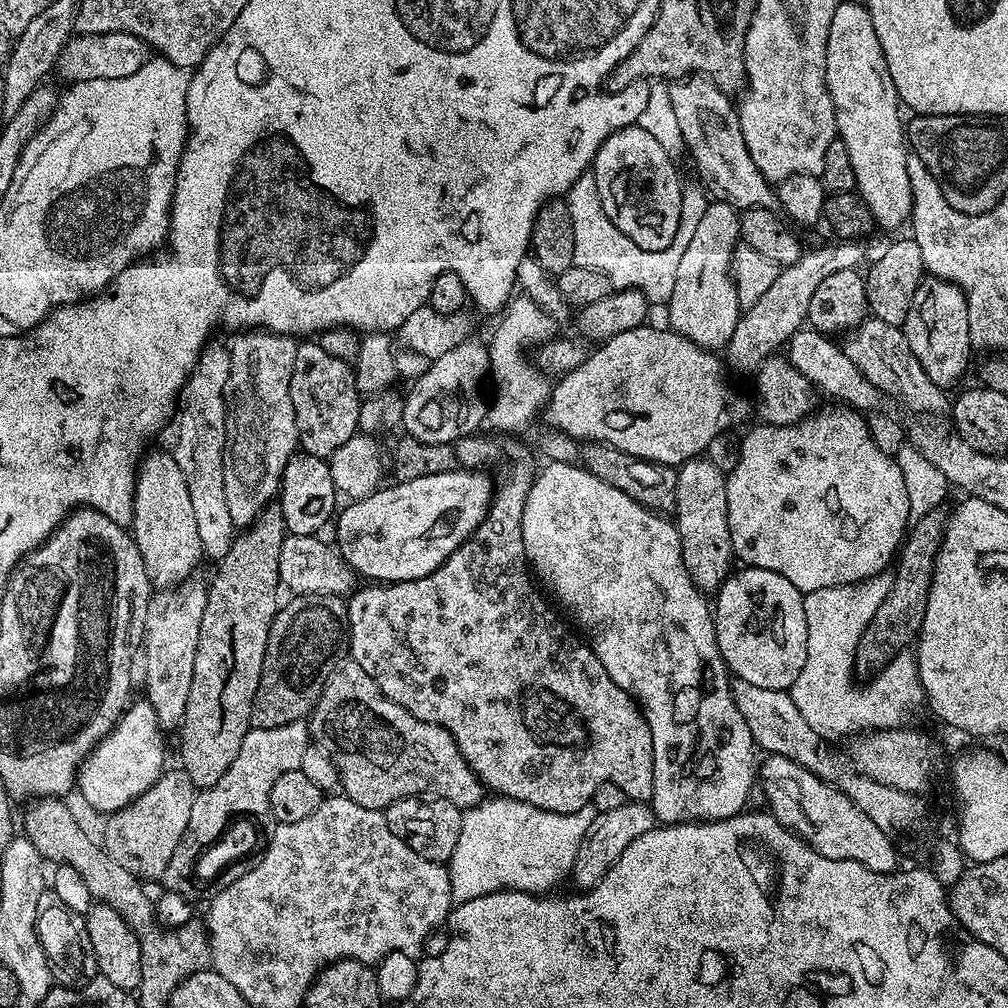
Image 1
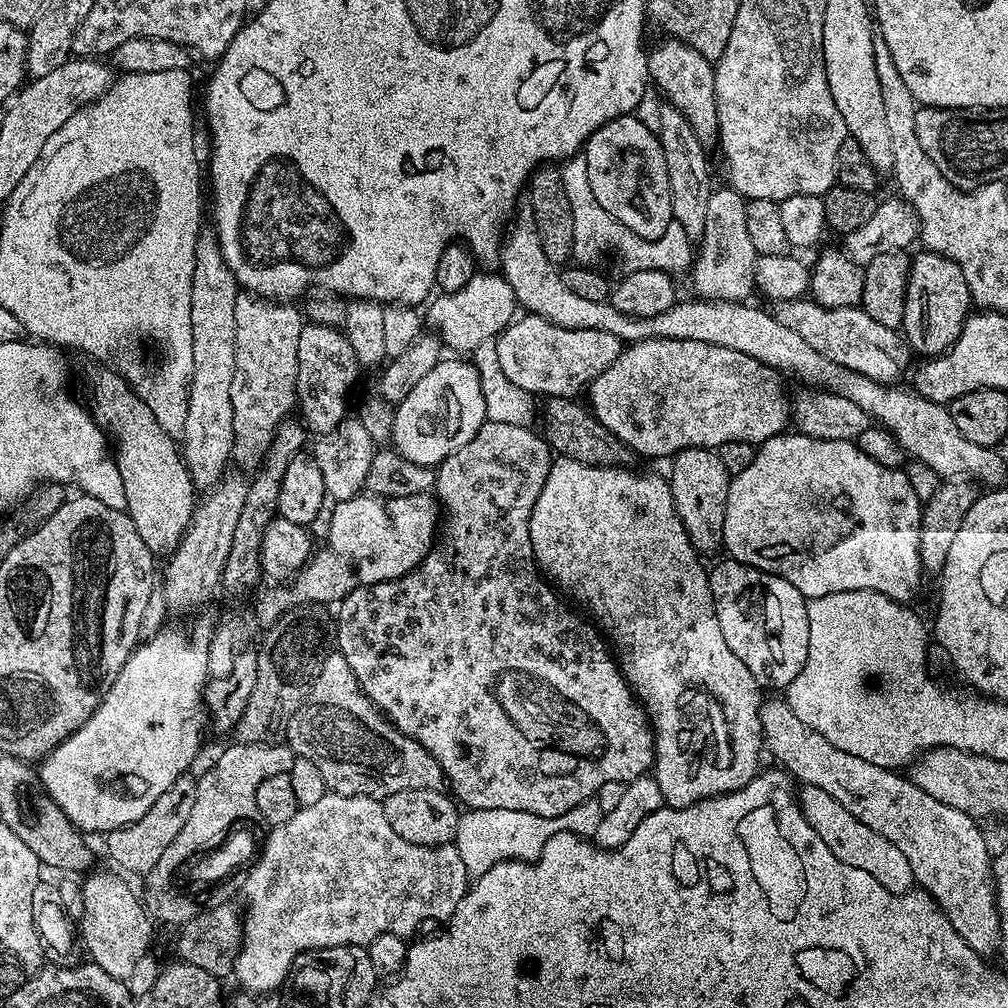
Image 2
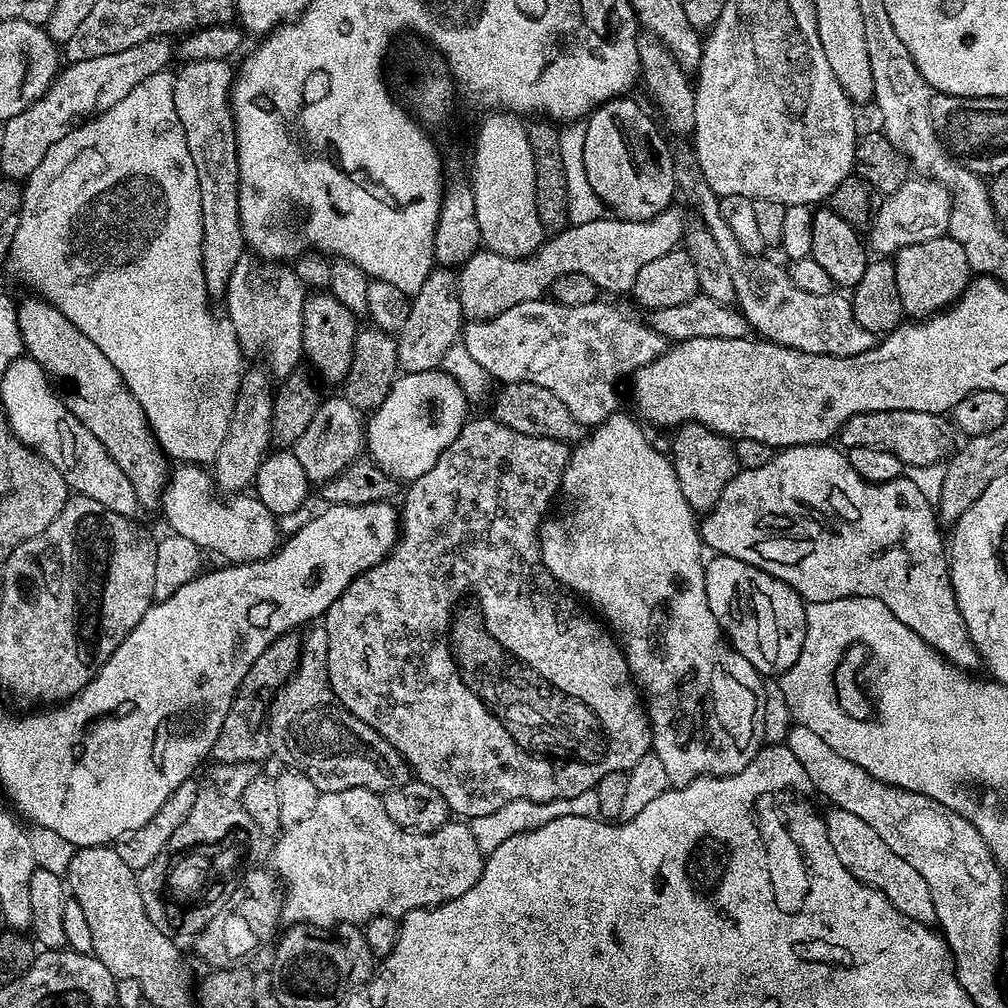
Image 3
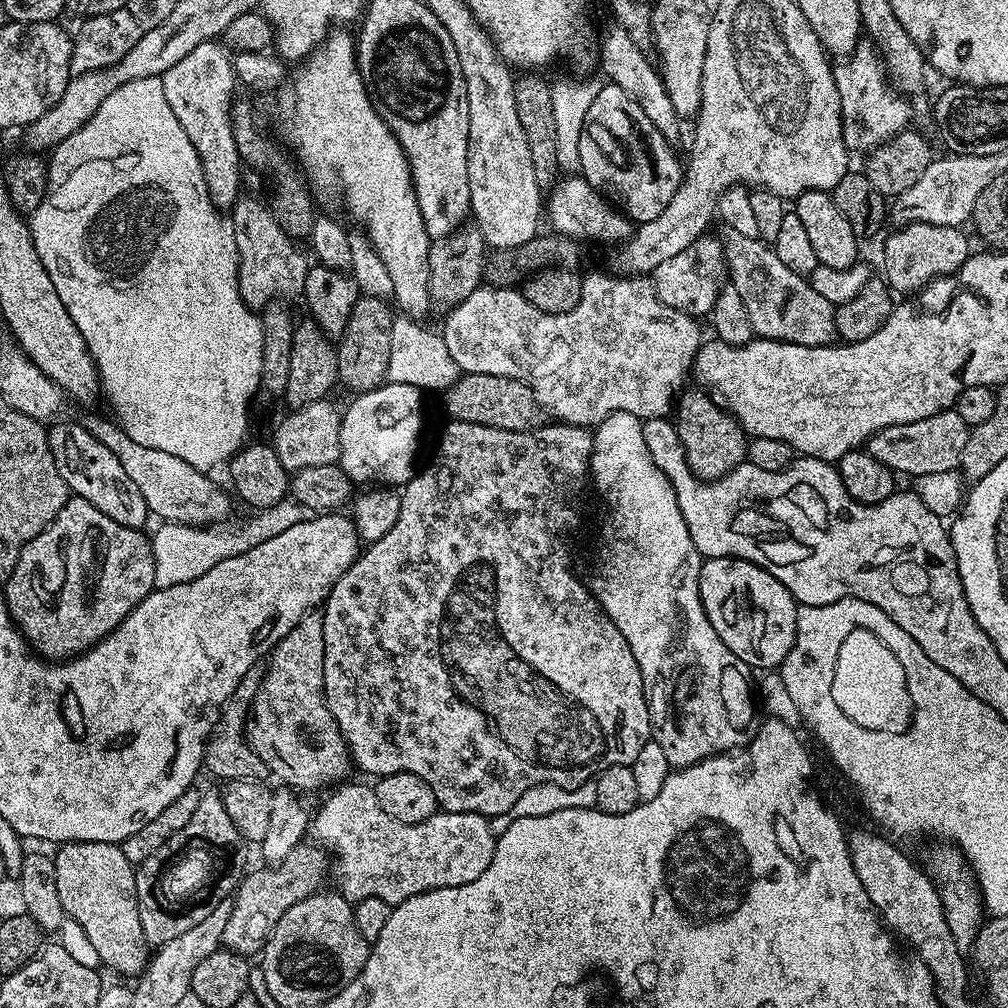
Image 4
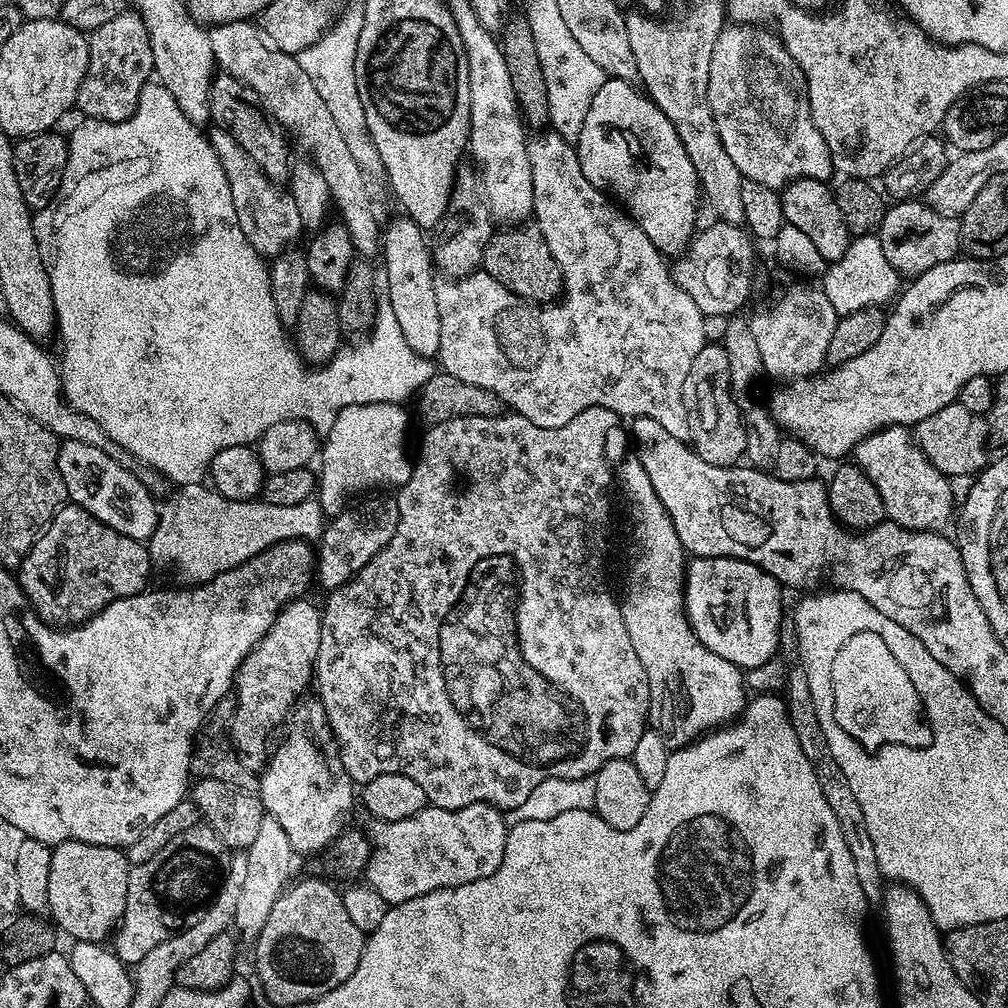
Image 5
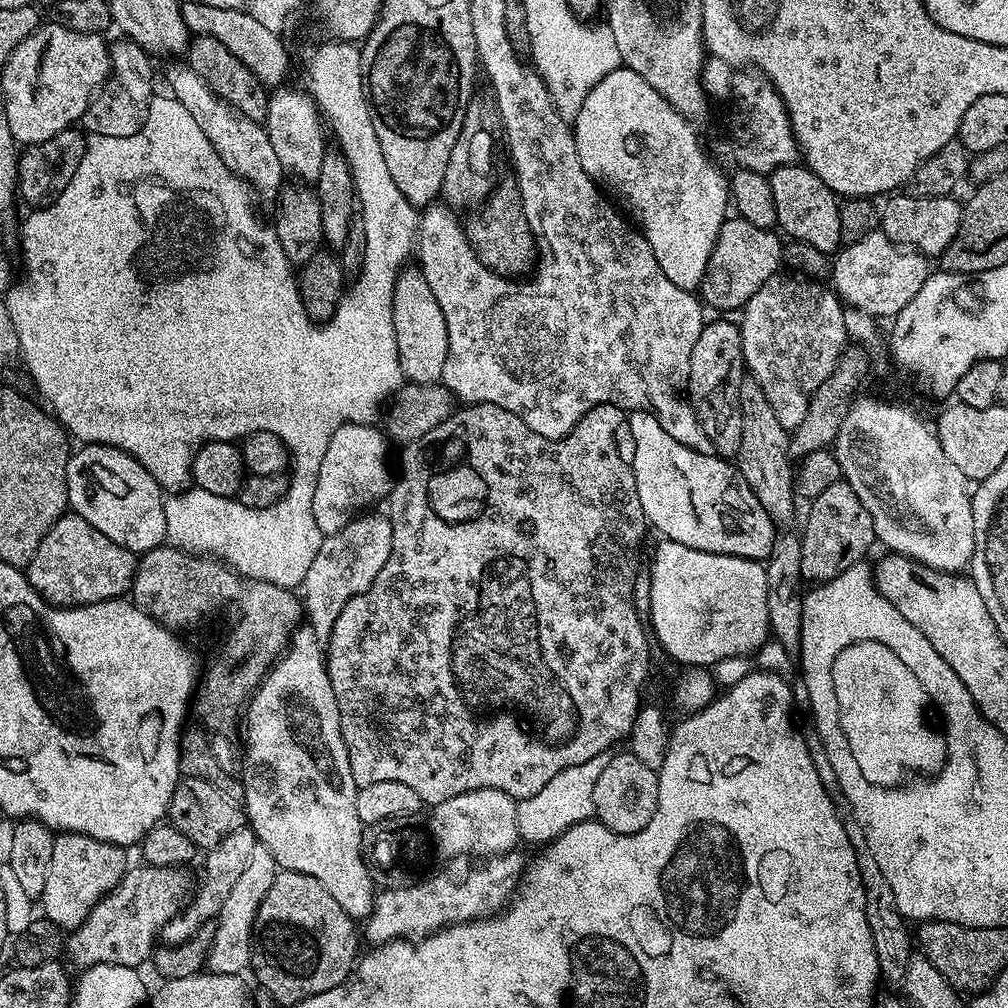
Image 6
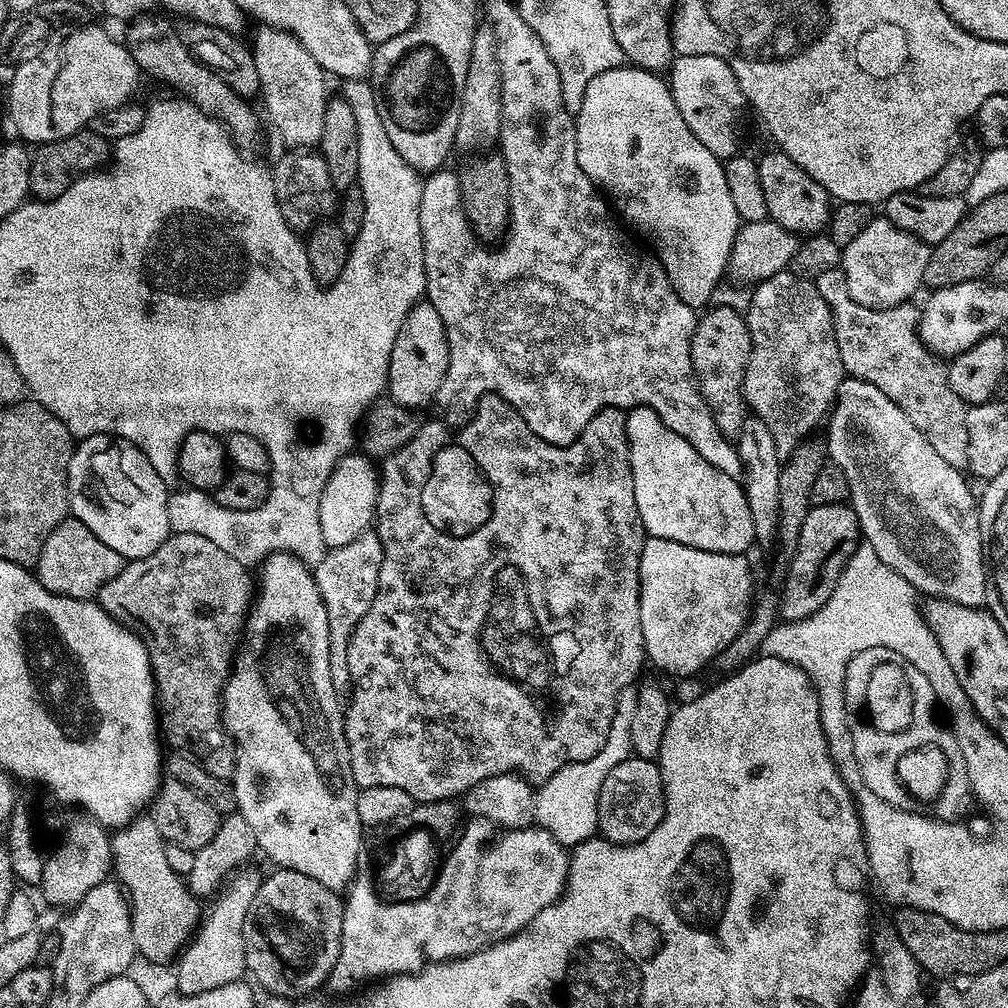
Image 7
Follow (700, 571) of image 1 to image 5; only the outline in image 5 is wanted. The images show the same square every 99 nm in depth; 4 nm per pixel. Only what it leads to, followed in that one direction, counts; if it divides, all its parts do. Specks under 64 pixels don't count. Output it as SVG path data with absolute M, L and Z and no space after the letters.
M704 343L686 373L686 383L682 385L682 402L686 406L686 418L690 424L690 447L698 454L698 458L702 458L702 462L710 462L710 466L719 468L731 468L745 459L746 430L740 417L740 408L732 397L731 386L730 361L726 358L723 343Z

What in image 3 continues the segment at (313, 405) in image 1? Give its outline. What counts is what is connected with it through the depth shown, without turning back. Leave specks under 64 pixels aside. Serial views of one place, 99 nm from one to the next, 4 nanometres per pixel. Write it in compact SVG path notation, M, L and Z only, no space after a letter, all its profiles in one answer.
M316 290L304 301L302 310L302 346L303 359L310 365L311 371L321 381L339 385L350 370L354 358L354 342L358 331L358 318L346 306L327 290Z

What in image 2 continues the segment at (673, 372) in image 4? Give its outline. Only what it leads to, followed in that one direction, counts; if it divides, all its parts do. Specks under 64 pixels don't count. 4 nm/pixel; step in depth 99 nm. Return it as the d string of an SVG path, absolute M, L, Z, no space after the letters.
M531 314L513 319L494 343L506 378L510 378L514 386L522 386L522 390L540 398L579 397L592 380L602 374L602 370L616 361L622 351L622 342L614 338L614 334L604 334L602 330L563 328Z

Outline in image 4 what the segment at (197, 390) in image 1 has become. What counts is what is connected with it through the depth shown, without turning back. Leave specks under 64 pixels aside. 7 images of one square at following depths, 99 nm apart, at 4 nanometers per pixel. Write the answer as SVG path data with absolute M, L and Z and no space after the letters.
M207 40L202 42L202 46L194 46L194 50L186 54L186 58L181 58L174 66L170 66L170 70L164 72L160 81L162 91L166 94L166 102L170 102L170 110L174 110L174 118L182 122L186 138L190 138L194 150L198 150L210 198L216 203L217 208L231 209L242 195L242 161L232 129L232 91L238 88L233 57L226 51L223 43Z

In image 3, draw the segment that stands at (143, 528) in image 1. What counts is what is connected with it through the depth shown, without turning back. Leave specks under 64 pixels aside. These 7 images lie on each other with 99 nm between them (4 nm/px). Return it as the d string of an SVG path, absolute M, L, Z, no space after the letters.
M39 295L29 297L16 305L24 352L58 385L58 395L66 410L70 410L70 414L74 414L74 418L102 442L106 454L118 462L118 470L130 478L137 505L141 509L159 509L164 485L170 475L170 460L160 449L138 398L134 398L124 385L122 374L114 370L114 362L110 362L110 358L106 358L106 354L102 354L102 350L98 350L98 346L94 346L94 342L90 342L90 338L62 314L62 310Z

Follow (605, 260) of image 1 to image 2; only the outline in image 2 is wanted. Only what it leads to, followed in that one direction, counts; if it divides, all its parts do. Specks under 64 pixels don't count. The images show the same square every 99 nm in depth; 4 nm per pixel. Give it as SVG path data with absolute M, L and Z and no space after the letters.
M582 154L568 157L559 169L562 184L566 188L567 201L570 202L574 216L574 244L572 255L581 265L588 266L599 258L603 252L612 251L624 263L625 273L638 270L662 270L669 274L677 274L694 260L694 241L686 234L686 230L674 219L661 240L642 240L622 222L618 222L594 198L594 190L590 186L590 174L586 170L586 158Z

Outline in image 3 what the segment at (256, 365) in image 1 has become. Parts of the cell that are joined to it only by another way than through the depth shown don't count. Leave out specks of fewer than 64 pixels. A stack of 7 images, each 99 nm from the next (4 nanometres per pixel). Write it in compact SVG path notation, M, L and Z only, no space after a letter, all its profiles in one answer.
M245 254L230 274L226 318L234 326L240 351L249 357L261 352L265 360L263 363L273 377L288 376L301 363L304 354L302 310L305 299L306 286L295 267L287 263L261 260L255 254Z

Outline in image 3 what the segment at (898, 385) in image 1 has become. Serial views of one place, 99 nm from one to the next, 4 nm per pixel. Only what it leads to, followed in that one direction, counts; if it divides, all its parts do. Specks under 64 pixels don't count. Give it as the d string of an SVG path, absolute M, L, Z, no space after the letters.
M677 159L674 166L677 191L694 208L701 219L701 225L713 235L714 242L729 267L737 307L757 335L772 343L802 350L804 353L826 354L828 357L854 357L875 347L875 333L858 324L849 297L838 292L820 295L799 290L785 267L783 269L766 258L767 256L749 256L734 236L734 230L730 229L729 223L726 222L721 212L721 199L716 192L710 190L709 183L702 176L701 168L695 159Z

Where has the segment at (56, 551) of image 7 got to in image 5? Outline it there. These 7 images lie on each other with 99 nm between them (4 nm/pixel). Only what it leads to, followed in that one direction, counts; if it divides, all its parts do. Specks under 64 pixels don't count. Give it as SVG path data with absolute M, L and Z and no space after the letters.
M68 502L57 510L38 542L34 542L30 554L26 554L18 569L18 579L20 589L44 621L57 628L71 628L85 624L110 602L145 591L149 587L148 575L152 568L154 561L141 541L126 538L126 534L118 534L118 530L110 530L110 526L98 522L98 518L94 518L94 514L85 508Z

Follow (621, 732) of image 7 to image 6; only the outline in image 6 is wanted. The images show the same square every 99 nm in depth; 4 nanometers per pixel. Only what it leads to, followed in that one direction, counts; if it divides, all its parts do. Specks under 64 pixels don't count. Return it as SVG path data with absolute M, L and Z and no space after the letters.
M603 752L590 758L590 762L570 766L566 770L554 774L554 778L550 778L550 782L546 782L546 786L542 786L542 790L538 790L538 794L519 801L516 806L516 817L521 841L525 845L528 843L543 846L548 841L558 838L566 830L570 830L570 826L580 824L583 820L593 819L596 814L594 786L598 782L598 774L602 774L602 770L606 770L608 758L609 753Z

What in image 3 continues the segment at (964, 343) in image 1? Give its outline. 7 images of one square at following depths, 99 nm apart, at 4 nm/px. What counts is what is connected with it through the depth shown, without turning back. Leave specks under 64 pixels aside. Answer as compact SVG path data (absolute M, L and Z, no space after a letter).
M952 236L930 238L930 242L914 242L914 246L906 246L894 256L894 278L898 278L898 298L902 298L904 315L908 318L927 318L955 304L956 299L968 289L974 273L966 258L966 250L954 242Z

